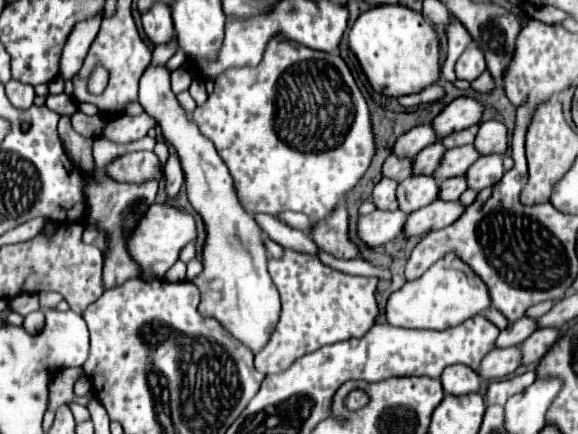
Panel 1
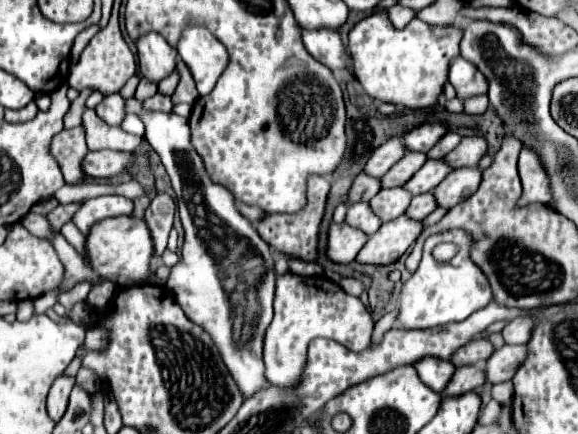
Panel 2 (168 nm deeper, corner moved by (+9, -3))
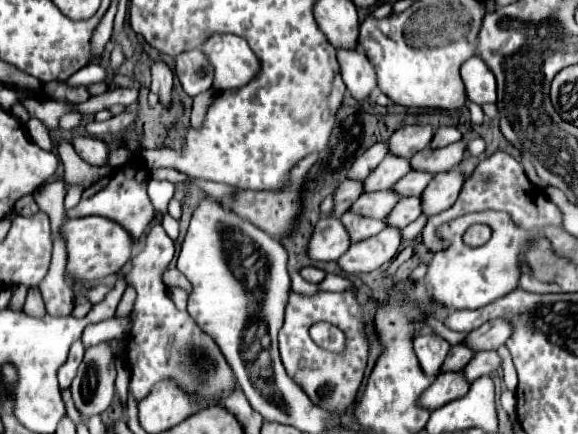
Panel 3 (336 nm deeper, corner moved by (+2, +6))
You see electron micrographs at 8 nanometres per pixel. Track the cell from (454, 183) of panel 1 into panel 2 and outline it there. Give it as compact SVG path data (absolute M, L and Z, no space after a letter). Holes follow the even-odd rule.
M421 193L417 197L413 197L407 215L413 219L425 219L429 213L433 213L437 209L437 201L433 193Z

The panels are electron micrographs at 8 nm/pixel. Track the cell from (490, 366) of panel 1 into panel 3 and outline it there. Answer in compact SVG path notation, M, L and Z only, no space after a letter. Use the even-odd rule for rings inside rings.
M446 372L446 374L440 374L418 398L420 402L420 408L426 408L426 410L436 410L460 396L464 396L468 392L470 384L464 380L464 374L462 372Z

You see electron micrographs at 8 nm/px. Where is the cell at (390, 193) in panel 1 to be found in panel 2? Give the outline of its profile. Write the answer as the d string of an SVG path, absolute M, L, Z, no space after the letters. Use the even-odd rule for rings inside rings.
M359 201L359 203L349 205L345 223L353 225L353 227L369 233L369 235L373 235L381 227L381 219L375 215L375 211L371 209L371 205L367 201Z

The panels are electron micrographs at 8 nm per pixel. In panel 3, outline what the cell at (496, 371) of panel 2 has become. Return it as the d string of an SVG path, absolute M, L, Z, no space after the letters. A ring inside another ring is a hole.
M478 352L472 356L472 360L464 366L464 378L468 382L474 382L480 376L492 374L496 372L496 368L500 366L500 356L496 352Z

